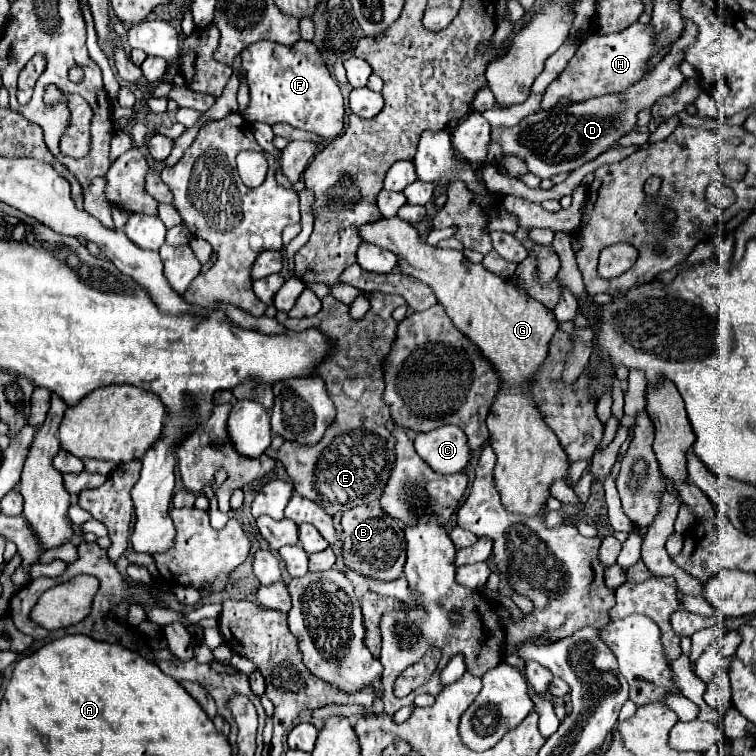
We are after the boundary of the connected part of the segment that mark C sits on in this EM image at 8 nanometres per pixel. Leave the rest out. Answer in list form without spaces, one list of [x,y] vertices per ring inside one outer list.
[[[442,426],[438,430],[418,434],[414,446],[422,460],[440,474],[462,472],[470,458],[468,438],[458,426]]]

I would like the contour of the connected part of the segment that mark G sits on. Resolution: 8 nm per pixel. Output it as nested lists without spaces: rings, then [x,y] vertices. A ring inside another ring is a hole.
[[[398,216],[364,224],[358,230],[358,236],[366,244],[376,244],[394,252],[402,274],[432,288],[452,324],[478,346],[482,356],[500,376],[502,384],[486,418],[490,446],[498,456],[494,468],[496,488],[508,510],[536,514],[550,494],[548,486],[552,480],[564,478],[570,464],[558,438],[542,420],[542,412],[530,396],[530,380],[534,380],[548,356],[548,342],[558,332],[558,322],[540,302],[530,298],[530,294],[512,280],[504,280],[484,270],[482,264],[472,264],[458,250],[442,250],[426,244],[420,238],[420,232]]]

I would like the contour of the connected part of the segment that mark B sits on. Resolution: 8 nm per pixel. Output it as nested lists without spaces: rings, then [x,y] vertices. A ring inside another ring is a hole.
[[[380,506],[350,508],[344,512],[340,526],[342,526],[342,556],[350,570],[354,570],[360,576],[384,580],[384,582],[398,580],[402,576],[402,568],[406,560],[404,532],[392,516],[384,514]]]

